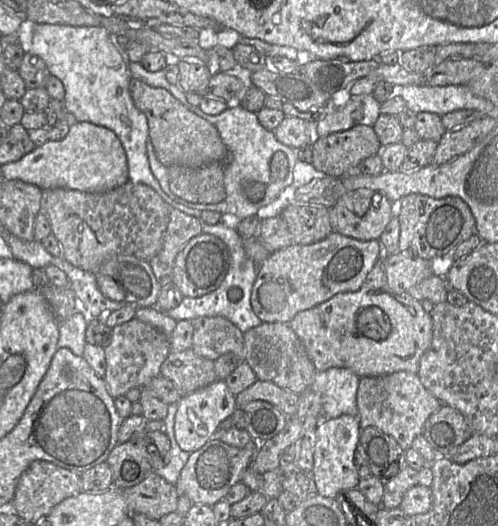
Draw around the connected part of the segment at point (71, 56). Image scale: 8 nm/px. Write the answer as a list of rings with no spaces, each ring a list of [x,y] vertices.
[[[35,24],[30,52],[41,58],[50,74],[58,78],[65,89],[64,104],[77,122],[89,122],[112,130],[121,141],[127,157],[128,178],[132,183],[151,187],[168,205],[188,216],[199,219],[201,211],[178,204],[163,192],[154,177],[146,152],[149,127],[146,116],[134,105],[129,90],[131,79],[138,79],[156,88],[170,92],[185,108],[206,119],[206,113],[191,105],[185,93],[166,79],[166,67],[149,72],[140,63],[123,59],[110,41],[110,34],[102,27],[69,26],[61,24]]]

